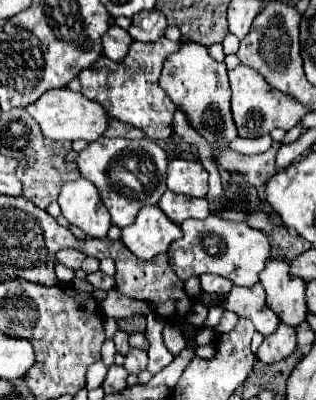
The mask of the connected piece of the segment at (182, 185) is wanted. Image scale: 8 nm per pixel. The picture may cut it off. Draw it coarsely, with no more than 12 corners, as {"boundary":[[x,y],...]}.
{"boundary":[[198,160],[168,162],[168,190],[192,198],[208,192]]}

